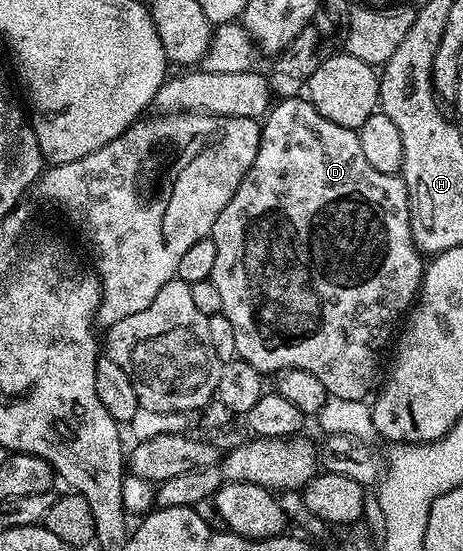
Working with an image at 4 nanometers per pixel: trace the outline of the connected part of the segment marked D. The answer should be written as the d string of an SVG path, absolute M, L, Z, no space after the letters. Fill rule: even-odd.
M297 95L295 97L285 97L277 100L275 104L269 108L266 116L263 118L260 126L260 146L258 147L258 155L254 155L254 163L250 167L250 171L246 171L242 183L238 183L238 191L234 191L230 203L226 203L226 207L222 207L222 215L218 215L218 219L214 223L210 235L214 239L215 248L214 271L212 272L210 280L214 283L214 287L218 287L218 296L222 299L220 312L224 313L226 319L230 319L230 324L234 326L234 340L238 342L238 351L236 352L237 358L241 361L245 361L251 367L256 368L258 372L263 375L283 373L286 369L310 371L310 375L314 375L314 379L318 379L318 383L322 383L322 387L326 387L329 397L337 397L338 399L346 399L347 401L365 400L365 398L369 396L367 393L370 392L369 394L371 394L374 386L377 384L376 368L380 365L380 352L387 347L388 340L390 340L390 345L394 334L397 332L398 326L401 324L402 318L409 312L409 310L411 310L420 292L420 281L424 278L424 270L426 268L425 258L422 256L420 250L416 248L416 244L412 238L412 216L410 215L410 207L408 206L408 192L406 191L404 178L394 173L383 173L382 171L378 171L367 161L365 153L362 152L360 134L357 130L338 127L338 123L330 123L330 119L326 119L326 115L318 115L316 108L303 96Z

